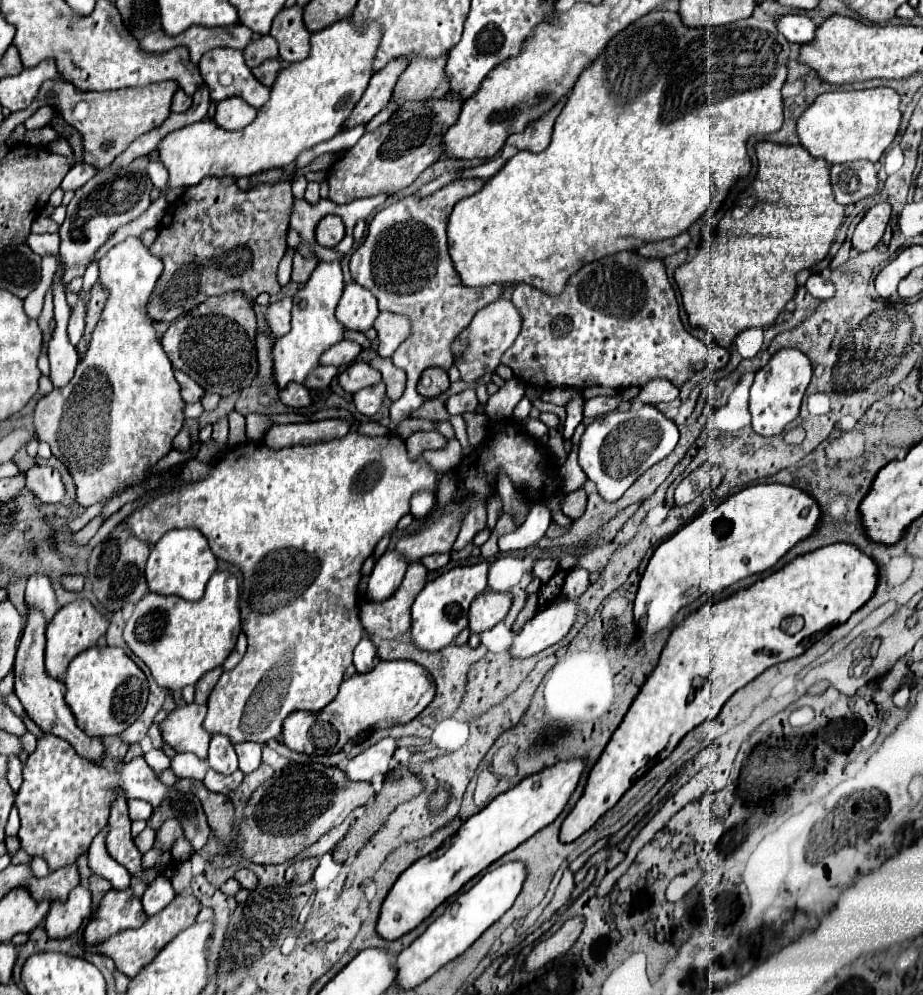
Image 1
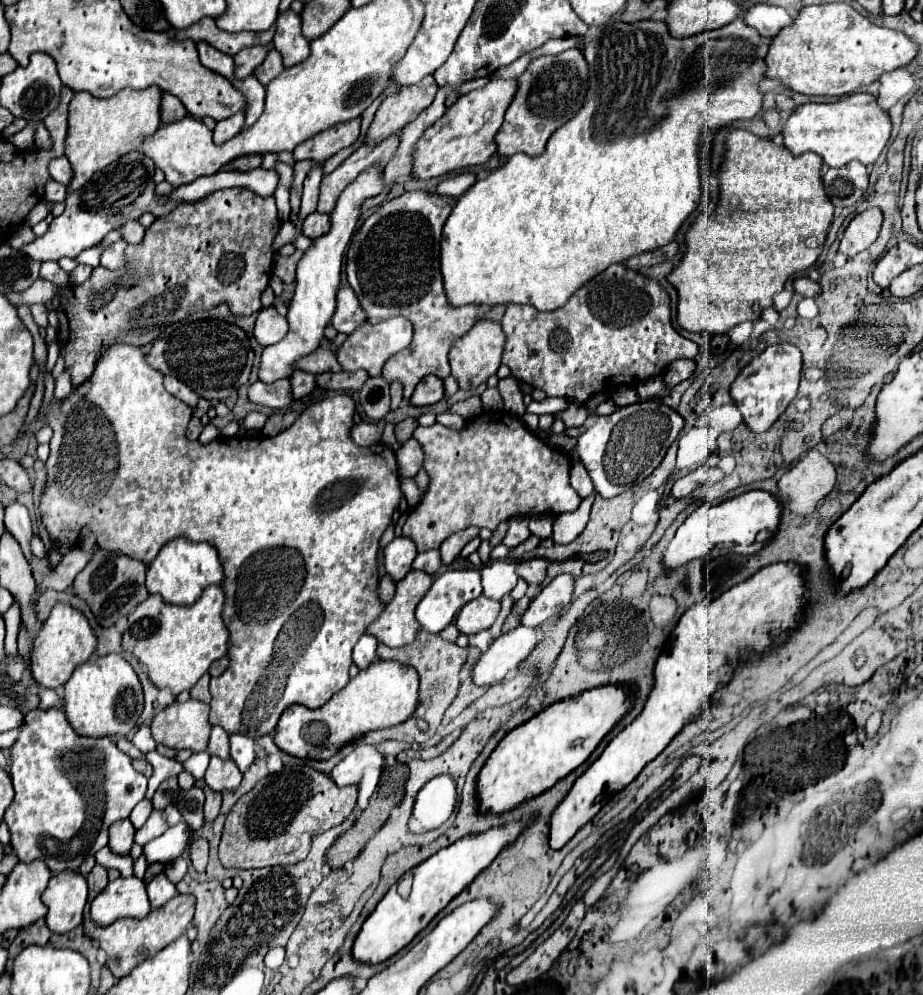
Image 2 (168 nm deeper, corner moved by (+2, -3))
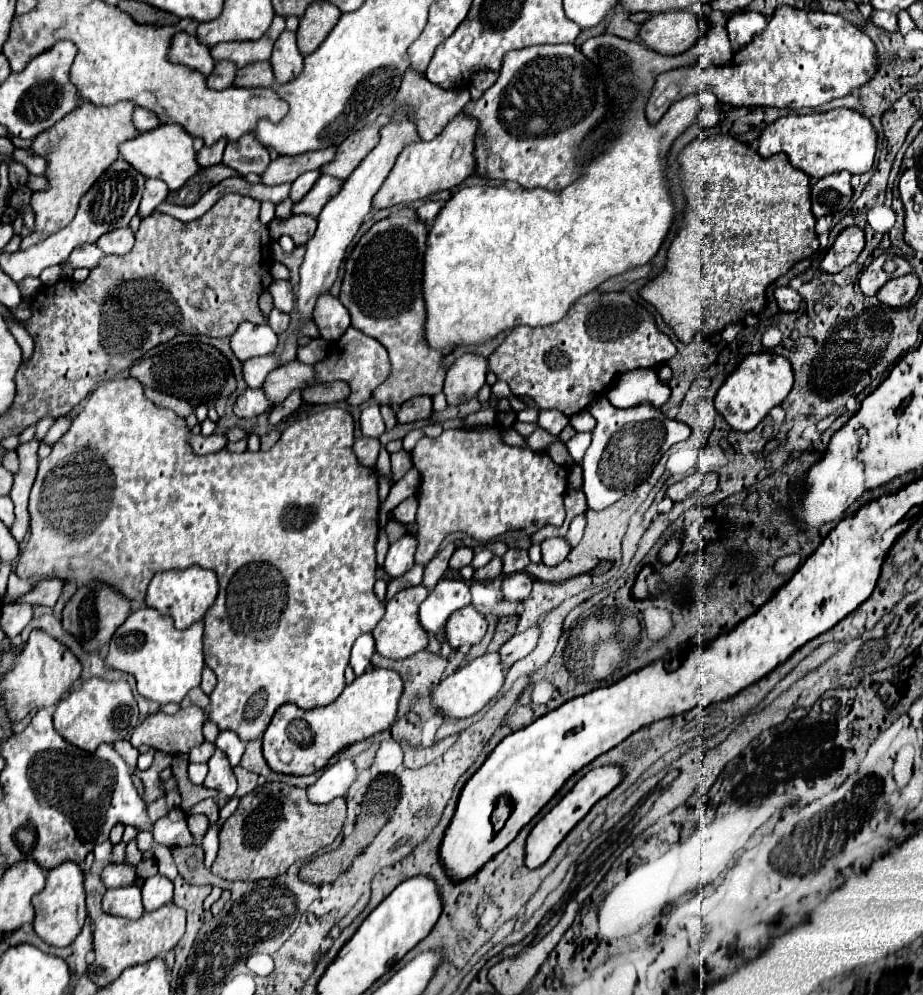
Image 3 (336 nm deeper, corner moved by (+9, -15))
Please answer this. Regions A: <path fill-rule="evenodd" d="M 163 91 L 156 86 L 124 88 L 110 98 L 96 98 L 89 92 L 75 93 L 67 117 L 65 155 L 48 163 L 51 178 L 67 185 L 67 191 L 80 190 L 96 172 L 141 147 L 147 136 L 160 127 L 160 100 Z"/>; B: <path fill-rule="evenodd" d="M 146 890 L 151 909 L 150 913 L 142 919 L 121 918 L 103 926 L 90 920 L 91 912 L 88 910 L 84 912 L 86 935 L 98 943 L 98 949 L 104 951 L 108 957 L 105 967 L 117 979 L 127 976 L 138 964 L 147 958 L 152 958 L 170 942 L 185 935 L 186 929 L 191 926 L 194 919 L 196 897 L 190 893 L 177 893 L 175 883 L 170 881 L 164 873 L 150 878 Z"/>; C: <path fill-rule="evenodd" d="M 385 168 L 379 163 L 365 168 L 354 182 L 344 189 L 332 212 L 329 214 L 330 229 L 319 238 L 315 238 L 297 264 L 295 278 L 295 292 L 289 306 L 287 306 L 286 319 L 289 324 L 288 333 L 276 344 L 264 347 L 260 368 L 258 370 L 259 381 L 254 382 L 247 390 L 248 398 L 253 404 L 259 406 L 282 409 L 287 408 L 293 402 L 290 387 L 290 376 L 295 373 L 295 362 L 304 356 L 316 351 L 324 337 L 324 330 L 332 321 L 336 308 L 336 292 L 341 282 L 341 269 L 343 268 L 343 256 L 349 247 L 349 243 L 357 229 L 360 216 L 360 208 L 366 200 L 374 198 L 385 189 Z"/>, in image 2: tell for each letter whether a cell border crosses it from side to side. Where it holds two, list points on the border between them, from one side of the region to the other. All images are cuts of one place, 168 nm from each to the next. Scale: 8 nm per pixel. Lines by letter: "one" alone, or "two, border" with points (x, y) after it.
A: two, border (65, 154), (72, 171), (71, 178), (67, 184)
B: two, border (177, 893), (158, 907), (151, 909)
C: two, border (288, 379), (283, 377), (271, 383), (259, 381)

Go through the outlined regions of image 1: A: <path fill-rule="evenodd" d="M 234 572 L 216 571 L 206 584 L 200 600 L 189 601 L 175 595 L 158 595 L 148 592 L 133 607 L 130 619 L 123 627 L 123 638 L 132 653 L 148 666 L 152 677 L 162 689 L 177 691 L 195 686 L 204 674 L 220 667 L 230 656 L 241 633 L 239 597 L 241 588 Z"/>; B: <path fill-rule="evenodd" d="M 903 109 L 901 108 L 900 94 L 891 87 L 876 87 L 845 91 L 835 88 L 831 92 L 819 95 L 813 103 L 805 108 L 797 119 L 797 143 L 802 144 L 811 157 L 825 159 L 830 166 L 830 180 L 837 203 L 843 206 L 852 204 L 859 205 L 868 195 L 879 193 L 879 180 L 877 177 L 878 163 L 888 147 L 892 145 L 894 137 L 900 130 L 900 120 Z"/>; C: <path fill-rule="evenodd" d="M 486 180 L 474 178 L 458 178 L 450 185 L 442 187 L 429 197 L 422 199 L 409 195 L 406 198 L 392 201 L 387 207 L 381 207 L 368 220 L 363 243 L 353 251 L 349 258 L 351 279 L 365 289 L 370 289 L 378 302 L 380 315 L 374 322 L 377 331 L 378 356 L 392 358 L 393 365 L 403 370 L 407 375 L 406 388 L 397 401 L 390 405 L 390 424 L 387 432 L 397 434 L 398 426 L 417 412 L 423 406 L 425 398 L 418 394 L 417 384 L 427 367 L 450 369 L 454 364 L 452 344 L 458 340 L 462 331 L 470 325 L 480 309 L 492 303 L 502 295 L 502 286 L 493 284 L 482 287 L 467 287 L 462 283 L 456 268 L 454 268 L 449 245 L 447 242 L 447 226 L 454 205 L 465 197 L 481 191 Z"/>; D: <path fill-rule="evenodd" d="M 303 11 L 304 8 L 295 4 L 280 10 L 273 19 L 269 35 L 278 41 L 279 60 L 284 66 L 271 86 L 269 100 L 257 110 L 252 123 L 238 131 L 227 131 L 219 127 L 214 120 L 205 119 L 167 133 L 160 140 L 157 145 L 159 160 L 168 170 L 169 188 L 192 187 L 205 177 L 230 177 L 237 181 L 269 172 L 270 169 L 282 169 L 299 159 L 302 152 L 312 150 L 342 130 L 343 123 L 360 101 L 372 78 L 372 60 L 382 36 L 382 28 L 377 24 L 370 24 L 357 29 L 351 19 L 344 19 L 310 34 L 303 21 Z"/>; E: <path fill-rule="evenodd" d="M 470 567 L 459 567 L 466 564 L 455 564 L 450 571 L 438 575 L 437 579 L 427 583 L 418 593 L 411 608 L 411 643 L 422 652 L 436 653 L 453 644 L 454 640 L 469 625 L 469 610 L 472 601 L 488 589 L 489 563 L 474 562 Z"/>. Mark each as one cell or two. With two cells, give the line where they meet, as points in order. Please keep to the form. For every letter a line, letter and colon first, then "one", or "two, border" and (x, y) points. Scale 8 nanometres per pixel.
A: one
B: two, border (877, 164), (867, 159), (857, 159), (831, 165)
C: two, border (380, 312), (388, 310), (403, 315), (409, 323), (409, 332), (395, 349), (392, 357)
D: two, border (311, 34), (309, 36), (307, 55), (300, 60), (284, 65)
E: one

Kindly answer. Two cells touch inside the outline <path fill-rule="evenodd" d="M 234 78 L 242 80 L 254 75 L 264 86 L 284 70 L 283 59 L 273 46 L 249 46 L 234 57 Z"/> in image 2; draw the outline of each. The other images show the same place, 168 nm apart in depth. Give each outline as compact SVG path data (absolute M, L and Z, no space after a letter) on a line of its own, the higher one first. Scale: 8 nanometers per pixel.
M249 46L237 52L234 57L234 78L242 80L253 75L254 69L259 66L268 54L270 46Z
M270 46L264 62L254 69L253 75L266 86L283 72L284 67L281 54L273 46Z

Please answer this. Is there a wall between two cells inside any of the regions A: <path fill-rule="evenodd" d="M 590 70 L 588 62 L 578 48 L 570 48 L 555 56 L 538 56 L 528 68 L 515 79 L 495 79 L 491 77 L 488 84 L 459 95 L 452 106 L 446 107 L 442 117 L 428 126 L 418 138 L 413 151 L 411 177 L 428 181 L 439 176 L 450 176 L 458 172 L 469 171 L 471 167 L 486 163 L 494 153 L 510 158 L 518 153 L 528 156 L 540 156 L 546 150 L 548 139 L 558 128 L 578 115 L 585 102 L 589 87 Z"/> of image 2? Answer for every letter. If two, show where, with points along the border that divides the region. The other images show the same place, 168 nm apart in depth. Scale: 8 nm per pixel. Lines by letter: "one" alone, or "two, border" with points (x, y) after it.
A: two, border (515, 78), (515, 91), (494, 137), (496, 152)

